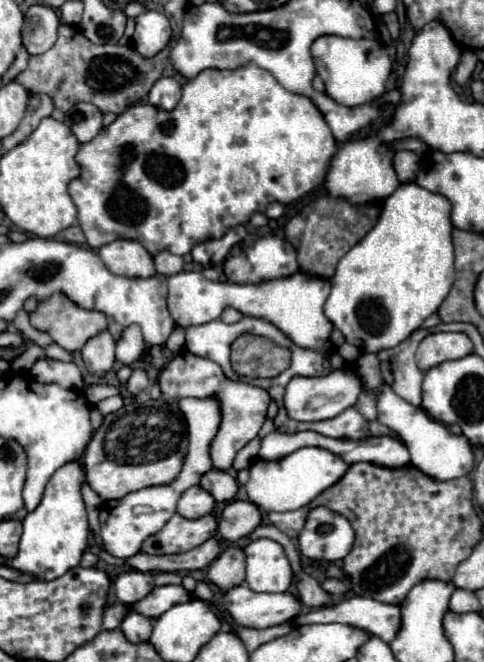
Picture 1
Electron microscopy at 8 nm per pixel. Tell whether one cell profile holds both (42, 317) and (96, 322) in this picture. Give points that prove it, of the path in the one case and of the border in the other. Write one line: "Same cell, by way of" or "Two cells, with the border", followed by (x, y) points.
Same cell, by way of (69, 325)

